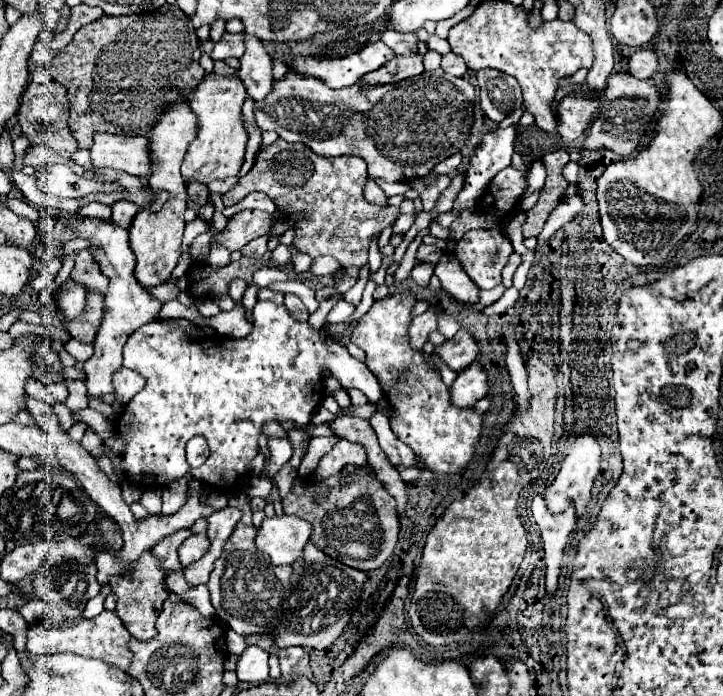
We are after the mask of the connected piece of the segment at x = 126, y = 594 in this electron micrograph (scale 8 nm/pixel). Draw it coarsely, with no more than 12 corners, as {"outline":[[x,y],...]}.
{"outline":[[146,549],[132,573],[108,581],[116,615],[140,641],[156,635],[170,593]]}

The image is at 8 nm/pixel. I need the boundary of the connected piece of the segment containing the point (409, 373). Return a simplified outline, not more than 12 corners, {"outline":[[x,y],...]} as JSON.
{"outline":[[410,293],[374,301],[352,343],[430,471],[458,473],[484,415],[408,343]]}

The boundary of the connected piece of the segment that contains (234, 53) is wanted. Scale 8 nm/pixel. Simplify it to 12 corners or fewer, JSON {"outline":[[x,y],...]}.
{"outline":[[224,33],[214,43],[210,57],[214,61],[240,57],[244,53],[242,33]]}

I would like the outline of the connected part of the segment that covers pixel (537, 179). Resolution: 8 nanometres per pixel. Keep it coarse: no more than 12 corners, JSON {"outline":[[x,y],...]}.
{"outline":[[542,159],[532,163],[526,193],[542,189],[546,179]]}

